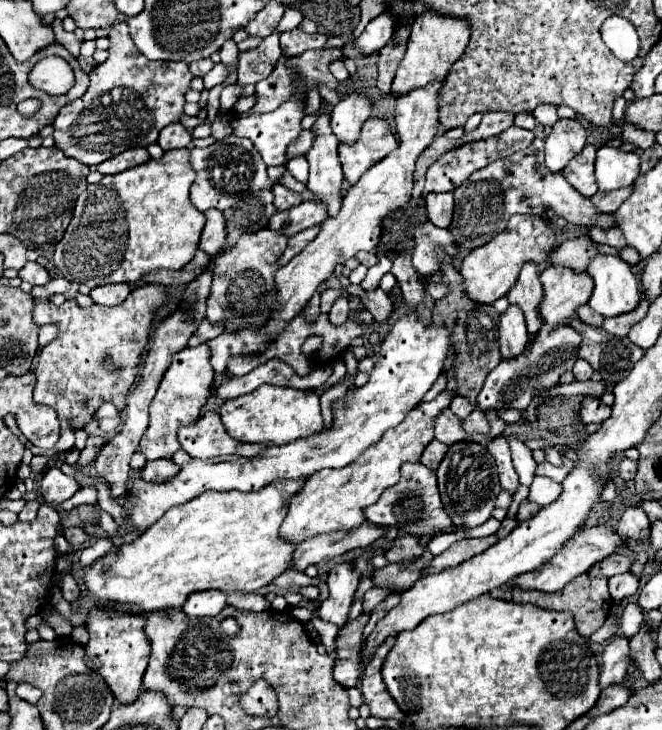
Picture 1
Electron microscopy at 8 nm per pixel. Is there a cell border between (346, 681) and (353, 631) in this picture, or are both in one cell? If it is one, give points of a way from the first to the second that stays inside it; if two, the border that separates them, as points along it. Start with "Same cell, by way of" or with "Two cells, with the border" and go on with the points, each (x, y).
Same cell, by way of (349, 669)

